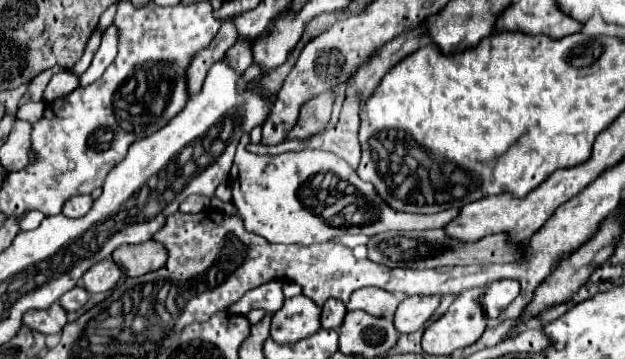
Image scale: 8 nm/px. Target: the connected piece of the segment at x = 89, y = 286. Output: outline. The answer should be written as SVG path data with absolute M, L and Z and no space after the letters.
M103 259L103 263L91 267L91 271L87 271L87 275L83 275L81 281L89 293L101 293L113 289L121 273L123 271L117 267L117 263L113 263L113 259Z

